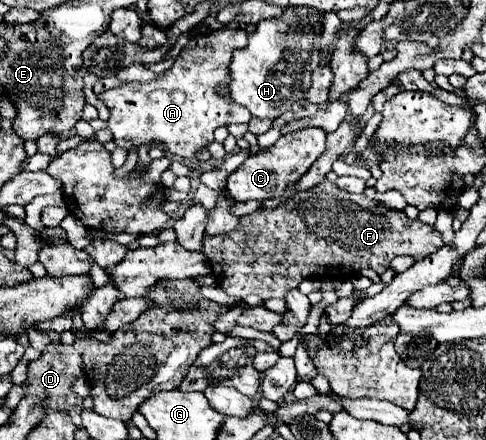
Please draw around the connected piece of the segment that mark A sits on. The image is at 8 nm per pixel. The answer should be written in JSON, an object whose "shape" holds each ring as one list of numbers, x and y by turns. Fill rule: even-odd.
{"shape":[[223,27,219,31,211,33,199,33,197,37,191,37,187,47,179,53,173,69,165,71,157,81,151,83,127,83,109,91,99,93,99,99,109,107,111,117,107,121,107,127,113,133,113,141,123,149,141,147,143,143,159,141,165,145,165,151,175,153,183,159,193,159,195,151,201,147,207,147,213,141,213,131,217,127,227,127,231,123,249,123,251,115,245,111,245,107,235,107,235,103,229,103,229,95,219,97,215,93,217,83,229,79,229,63,235,49,241,49,247,45,247,33,243,29,229,29]]}

